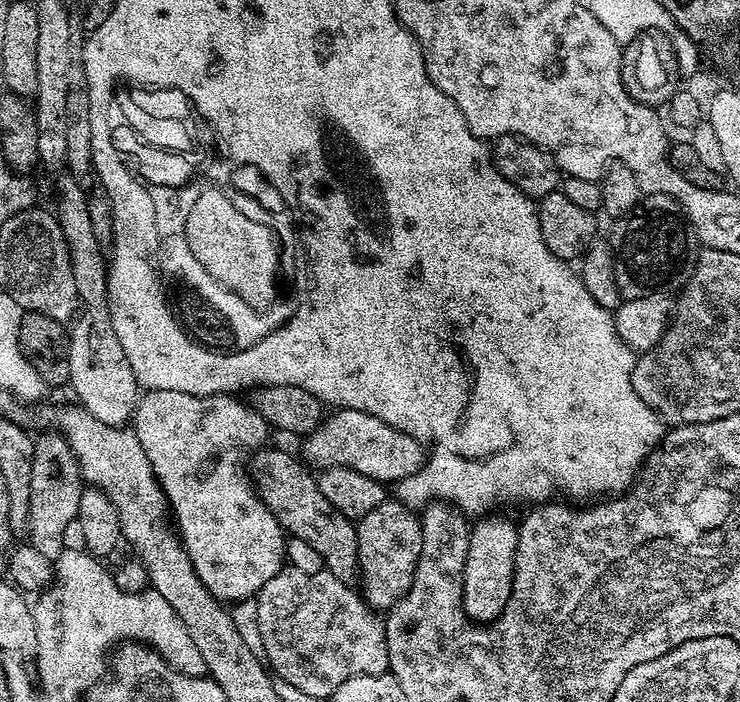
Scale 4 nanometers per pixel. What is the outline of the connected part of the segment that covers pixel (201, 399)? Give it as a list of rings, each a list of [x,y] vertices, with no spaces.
[[[182,390],[145,391],[136,401],[134,415],[130,421],[138,442],[142,442],[142,446],[148,451],[148,457],[153,468],[157,470],[163,470],[163,468],[180,468],[180,472],[170,473],[168,480],[166,476],[167,491],[169,493],[176,492],[177,498],[180,499],[180,528],[178,527],[178,532],[182,537],[182,543],[188,555],[188,561],[194,566],[198,578],[208,587],[213,598],[221,602],[229,602],[228,600],[239,602],[241,600],[253,599],[260,588],[266,586],[266,582],[270,582],[270,578],[274,578],[274,574],[278,574],[286,564],[286,557],[284,555],[286,533],[284,529],[280,527],[279,522],[274,518],[274,514],[260,501],[260,497],[256,495],[255,487],[250,483],[249,477],[245,473],[244,476],[240,473],[240,463],[244,460],[244,451],[247,448],[260,450],[269,443],[270,425],[263,417],[256,413],[256,409],[251,403],[243,404],[239,398],[240,396],[236,394],[195,396],[194,394],[182,394]]]

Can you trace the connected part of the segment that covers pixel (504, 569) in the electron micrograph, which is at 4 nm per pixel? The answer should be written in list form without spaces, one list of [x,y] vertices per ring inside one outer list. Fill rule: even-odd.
[[[488,514],[477,519],[468,533],[460,607],[478,624],[490,624],[500,617],[502,610],[506,610],[516,573],[516,547],[520,537],[517,521],[496,515]]]

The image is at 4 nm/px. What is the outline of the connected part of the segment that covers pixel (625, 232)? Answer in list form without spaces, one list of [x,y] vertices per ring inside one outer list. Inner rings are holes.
[[[666,194],[645,195],[635,212],[619,217],[613,224],[610,243],[618,261],[618,290],[624,300],[683,289],[696,268],[698,244],[676,199]]]

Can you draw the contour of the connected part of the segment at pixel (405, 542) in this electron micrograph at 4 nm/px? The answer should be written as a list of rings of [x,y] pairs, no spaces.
[[[386,498],[370,514],[355,521],[358,538],[358,588],[365,604],[373,610],[387,610],[410,590],[414,570],[422,554],[422,526],[419,515],[395,498]]]

